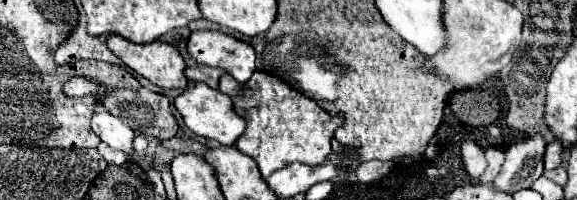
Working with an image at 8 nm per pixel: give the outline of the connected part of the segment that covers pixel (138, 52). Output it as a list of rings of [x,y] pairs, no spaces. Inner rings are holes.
[[[109,34],[107,48],[119,60],[123,60],[127,68],[147,78],[151,84],[157,84],[159,88],[165,90],[187,88],[187,78],[183,76],[185,62],[175,46],[159,40],[139,46],[139,44],[131,44],[129,40],[123,40],[117,34]]]

